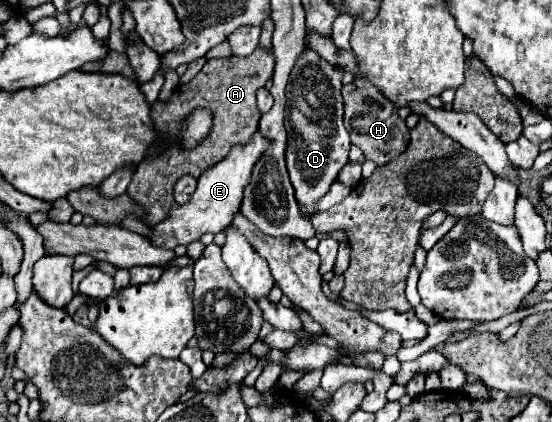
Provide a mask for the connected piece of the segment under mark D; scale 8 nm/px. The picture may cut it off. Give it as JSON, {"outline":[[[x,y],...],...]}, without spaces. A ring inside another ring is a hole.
{"outline":[[[306,48],[306,52],[298,58],[298,64],[294,66],[294,72],[290,74],[290,80],[288,80],[288,86],[286,86],[286,132],[290,130],[290,136],[288,136],[288,146],[286,146],[286,166],[288,166],[288,174],[290,174],[290,180],[292,180],[292,186],[296,190],[296,198],[298,202],[306,204],[306,214],[304,216],[310,216],[314,214],[314,208],[312,204],[322,198],[332,182],[338,178],[340,170],[346,166],[348,162],[348,150],[350,150],[350,134],[348,130],[344,128],[344,122],[342,122],[342,72],[338,72],[338,68],[326,64],[326,60],[322,60],[320,56],[316,56],[316,52],[310,52]]]}

